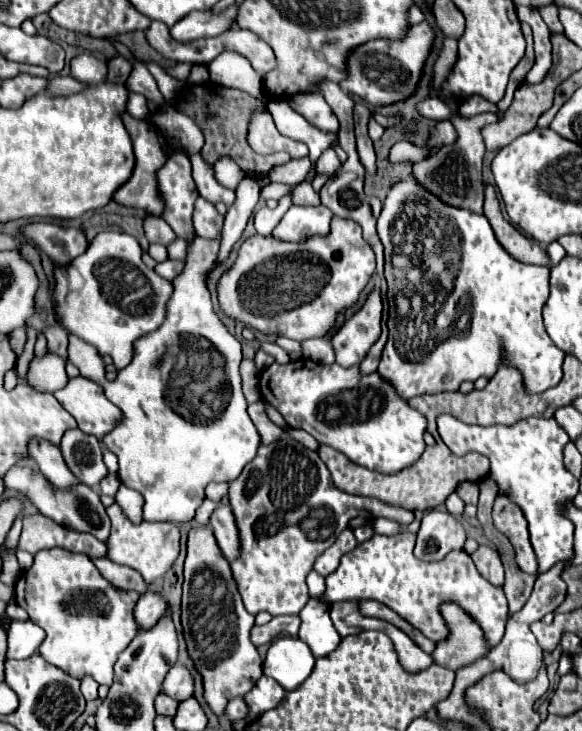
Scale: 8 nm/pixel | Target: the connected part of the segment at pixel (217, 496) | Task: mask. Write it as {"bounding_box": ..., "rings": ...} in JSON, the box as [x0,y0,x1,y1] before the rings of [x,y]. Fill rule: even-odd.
{"bounding_box":[207,484,229,502],"rings":[[[209,484],[207,486],[207,498],[221,502],[221,498],[227,496],[227,488],[229,488],[229,484]]]}

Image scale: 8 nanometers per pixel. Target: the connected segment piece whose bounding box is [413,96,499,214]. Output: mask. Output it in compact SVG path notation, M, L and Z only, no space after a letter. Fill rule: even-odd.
M443 98L443 102L449 106L451 110L451 124L457 132L457 140L451 146L443 146L443 152L437 150L431 158L417 162L413 166L413 176L417 178L417 182L427 188L429 192L433 192L435 196L439 196L443 202L457 206L457 208L467 208L473 210L477 214L483 212L483 180L481 180L481 160L485 154L485 144L483 144L483 136L481 130L487 124L493 124L499 120L497 114L477 114L473 118L465 118L459 114L459 102L453 98ZM451 156L459 156L459 160L451 160Z

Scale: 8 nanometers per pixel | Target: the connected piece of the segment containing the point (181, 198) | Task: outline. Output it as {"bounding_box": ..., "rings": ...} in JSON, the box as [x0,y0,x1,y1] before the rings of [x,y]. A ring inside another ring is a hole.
{"bounding_box":[157,148,199,242],"rings":[[[173,148],[169,152],[165,166],[157,172],[157,178],[159,178],[159,190],[167,204],[161,218],[173,228],[173,232],[179,238],[189,242],[191,238],[195,238],[191,214],[193,204],[199,198],[195,180],[191,176],[189,156]]]}

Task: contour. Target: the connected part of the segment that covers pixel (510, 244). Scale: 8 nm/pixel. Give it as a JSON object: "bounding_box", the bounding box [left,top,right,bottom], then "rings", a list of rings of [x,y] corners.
{"bounding_box":[485,184,547,256],"rings":[[[487,184],[485,188],[485,216],[489,218],[497,240],[511,256],[547,256],[545,250],[537,242],[525,238],[513,224],[509,224],[503,218],[495,186],[491,184]]]}

